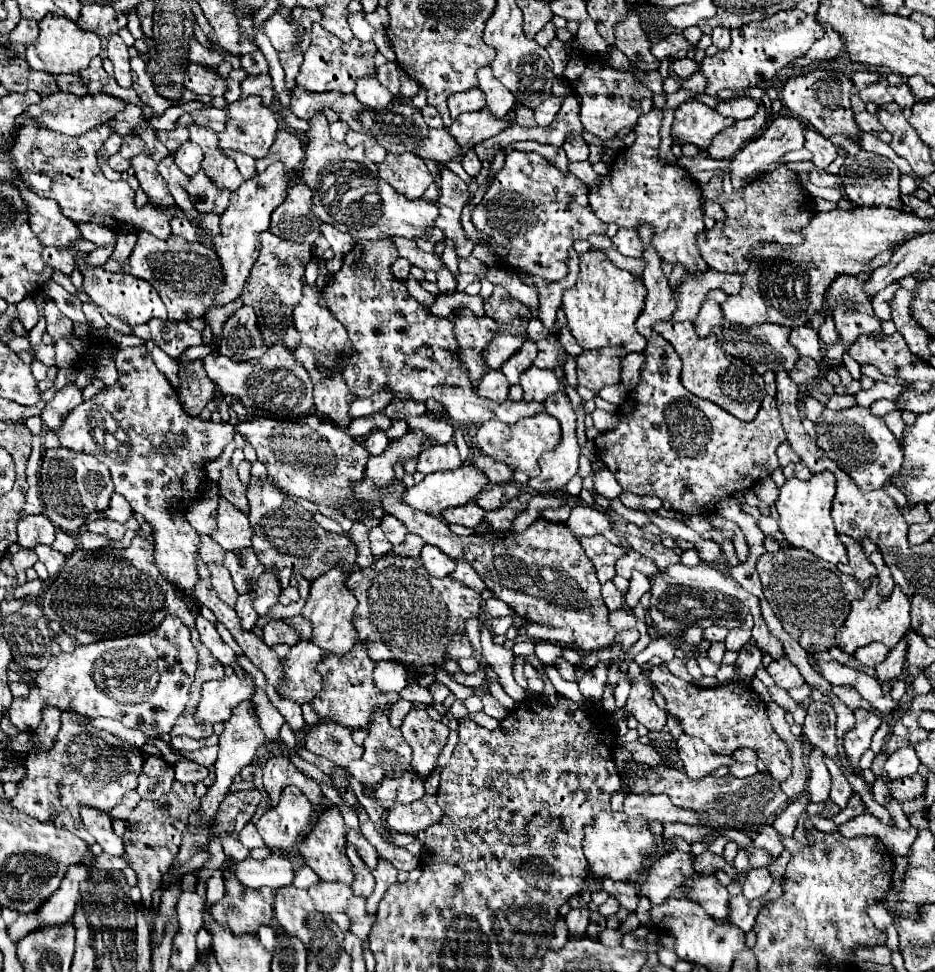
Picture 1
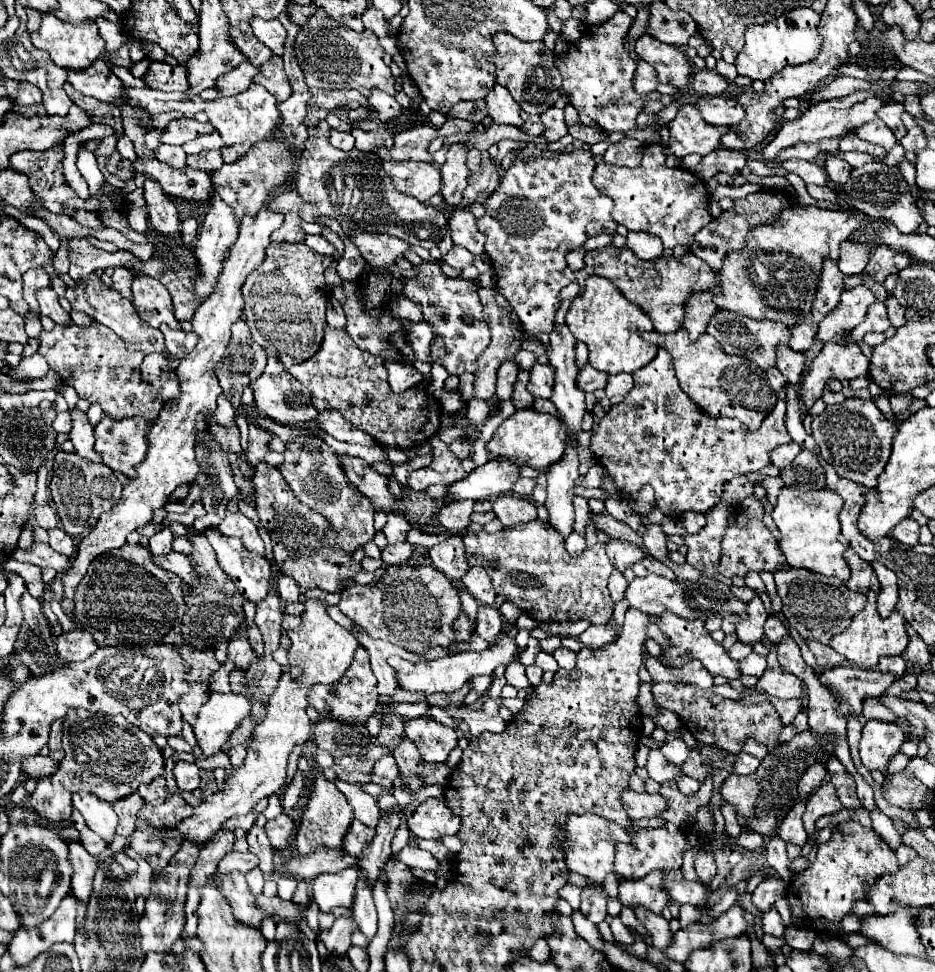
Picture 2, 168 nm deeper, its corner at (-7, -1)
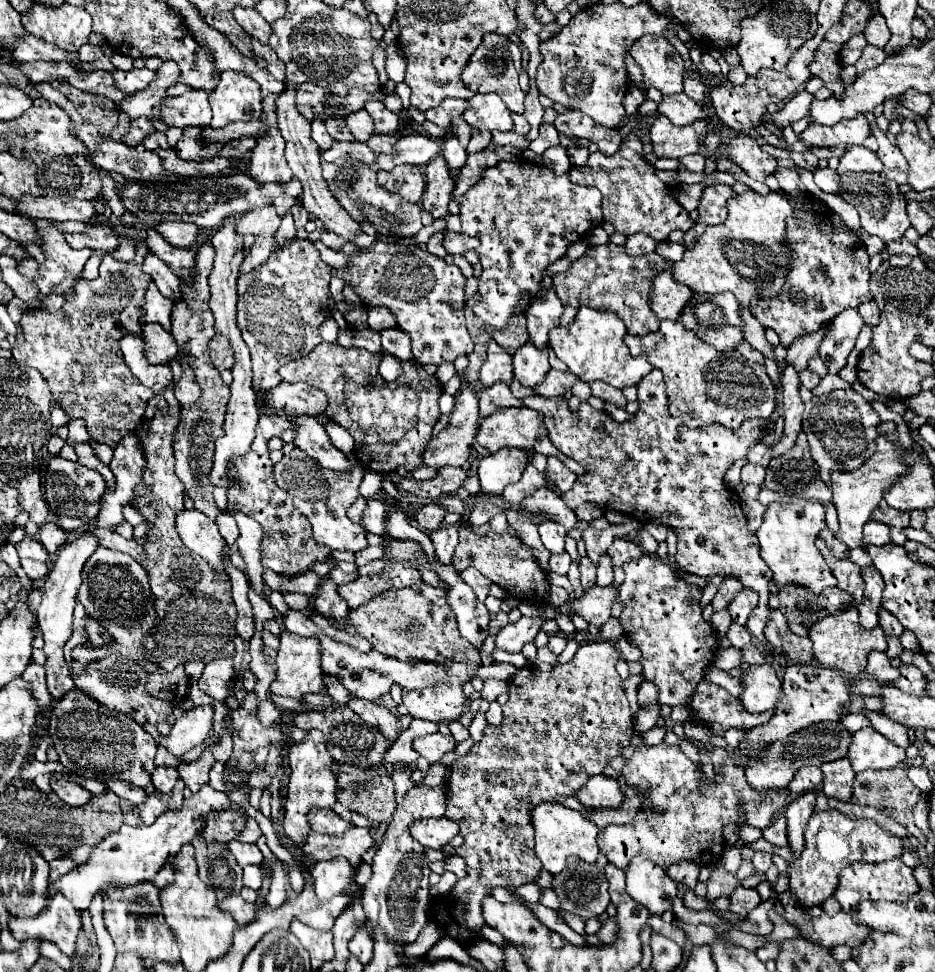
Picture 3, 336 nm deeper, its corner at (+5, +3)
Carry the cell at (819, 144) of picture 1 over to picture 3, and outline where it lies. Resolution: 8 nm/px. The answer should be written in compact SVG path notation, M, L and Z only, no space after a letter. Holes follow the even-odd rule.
M832 167L816 169L816 171L814 171L814 183L816 183L822 191L826 191L826 193L838 193L838 189L840 189L838 173L836 173L836 169L832 169Z

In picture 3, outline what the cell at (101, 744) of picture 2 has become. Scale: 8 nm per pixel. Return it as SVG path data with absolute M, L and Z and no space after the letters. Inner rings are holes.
M72 689L62 699L58 699L50 711L50 739L60 755L60 763L66 765L76 777L80 779L120 779L130 781L138 787L148 787L152 783L150 775L154 769L154 755L156 755L156 741L150 733L146 733L140 725L136 725L128 715L110 711L108 707L96 703L88 695Z

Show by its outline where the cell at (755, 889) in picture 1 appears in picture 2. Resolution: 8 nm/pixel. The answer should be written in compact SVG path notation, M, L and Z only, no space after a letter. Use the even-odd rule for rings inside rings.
M766 877L766 881L760 883L752 893L752 903L758 911L766 913L774 905L774 901L784 895L786 895L786 883L778 877Z

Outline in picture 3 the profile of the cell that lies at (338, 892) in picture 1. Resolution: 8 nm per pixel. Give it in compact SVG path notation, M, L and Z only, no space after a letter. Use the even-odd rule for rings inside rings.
M330 859L314 863L308 873L312 875L314 893L320 901L332 899L334 895L344 893L350 887L354 869L346 859Z

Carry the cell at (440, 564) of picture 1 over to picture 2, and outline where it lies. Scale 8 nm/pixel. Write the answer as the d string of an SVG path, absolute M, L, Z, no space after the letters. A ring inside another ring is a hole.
M452 535L446 541L434 545L430 549L430 559L438 571L442 571L448 579L458 581L468 571L466 551L460 535Z

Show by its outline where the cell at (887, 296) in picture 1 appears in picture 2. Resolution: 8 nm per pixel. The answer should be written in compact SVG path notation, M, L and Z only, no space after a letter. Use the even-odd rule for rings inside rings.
M876 301L872 303L872 307L868 307L868 313L866 313L866 319L852 331L852 335L848 335L848 343L854 343L854 345L860 345L862 343L862 337L870 331L886 331L890 327L888 323L888 317L886 317L886 311L884 311L884 303L882 301Z

